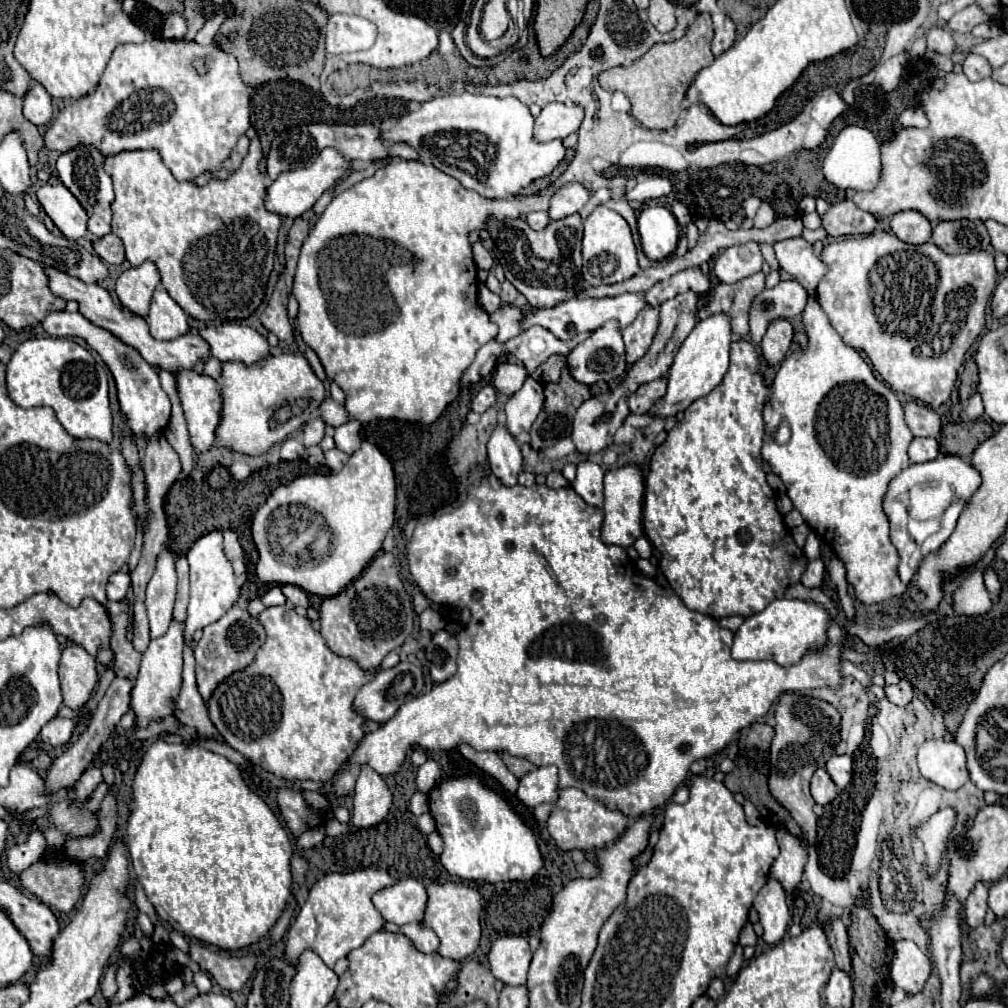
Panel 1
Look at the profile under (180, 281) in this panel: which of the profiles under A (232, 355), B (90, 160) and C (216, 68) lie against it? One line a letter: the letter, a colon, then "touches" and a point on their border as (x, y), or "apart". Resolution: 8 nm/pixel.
A: touches (223, 320)
B: touches (113, 193)
C: touches (161, 161)

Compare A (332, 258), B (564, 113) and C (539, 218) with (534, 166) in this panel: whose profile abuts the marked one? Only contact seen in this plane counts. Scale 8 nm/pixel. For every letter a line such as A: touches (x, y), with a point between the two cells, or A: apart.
A: touches (463, 185)
B: touches (538, 141)
C: apart

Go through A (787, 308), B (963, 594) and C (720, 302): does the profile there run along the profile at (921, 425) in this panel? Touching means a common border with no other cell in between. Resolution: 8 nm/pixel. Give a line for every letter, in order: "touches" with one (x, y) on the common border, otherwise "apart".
A: apart
B: apart
C: apart

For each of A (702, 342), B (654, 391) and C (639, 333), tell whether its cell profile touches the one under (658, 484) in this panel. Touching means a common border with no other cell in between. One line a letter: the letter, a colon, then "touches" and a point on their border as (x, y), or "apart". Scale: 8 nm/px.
A: touches (718, 383)
B: apart
C: apart

